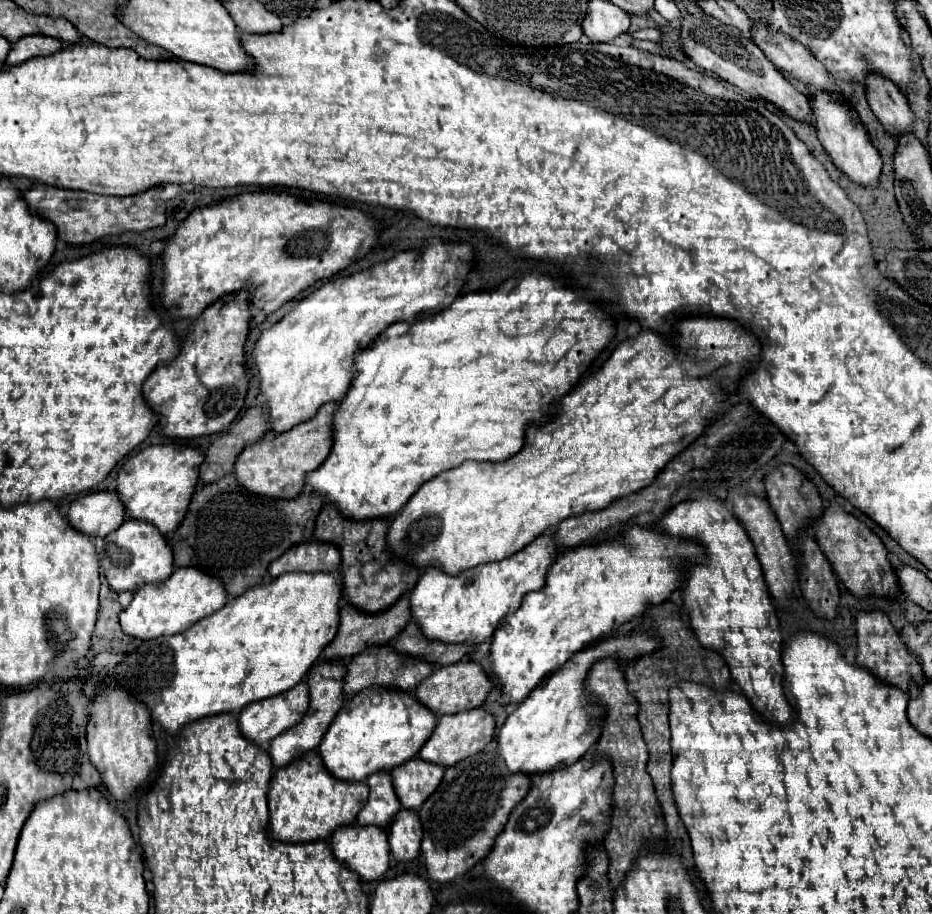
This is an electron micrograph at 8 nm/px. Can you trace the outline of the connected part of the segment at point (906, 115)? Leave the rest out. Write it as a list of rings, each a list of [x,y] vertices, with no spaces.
[[[870,76],[864,88],[872,112],[878,116],[888,134],[902,136],[912,132],[914,114],[904,94],[900,92],[900,88],[896,88],[892,80],[886,80],[884,76]]]

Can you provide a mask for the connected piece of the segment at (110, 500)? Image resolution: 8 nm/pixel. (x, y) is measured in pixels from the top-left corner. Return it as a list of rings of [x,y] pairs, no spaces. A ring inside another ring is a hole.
[[[90,492],[78,496],[68,510],[70,524],[88,536],[108,536],[126,520],[118,496],[112,492]]]

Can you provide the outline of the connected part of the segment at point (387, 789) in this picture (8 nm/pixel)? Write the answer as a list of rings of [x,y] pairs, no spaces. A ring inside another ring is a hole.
[[[376,772],[368,776],[368,786],[370,786],[370,798],[366,802],[366,806],[362,808],[362,812],[358,812],[358,824],[360,826],[388,826],[394,818],[394,814],[398,814],[398,810],[402,808],[394,784],[392,784],[392,776],[390,772]]]

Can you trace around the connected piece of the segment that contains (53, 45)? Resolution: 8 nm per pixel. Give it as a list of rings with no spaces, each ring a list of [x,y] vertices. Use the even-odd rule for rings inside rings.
[[[24,36],[22,40],[12,44],[6,66],[18,66],[28,58],[36,58],[36,56],[50,56],[60,48],[62,48],[62,42],[54,40],[52,36]]]

